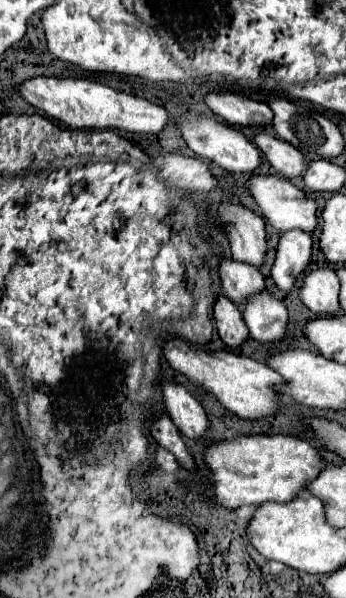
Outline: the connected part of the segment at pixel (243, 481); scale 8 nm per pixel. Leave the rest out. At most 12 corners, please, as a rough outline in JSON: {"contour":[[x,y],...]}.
{"contour":[[296,436],[206,448],[216,504],[290,502],[324,468]]}

